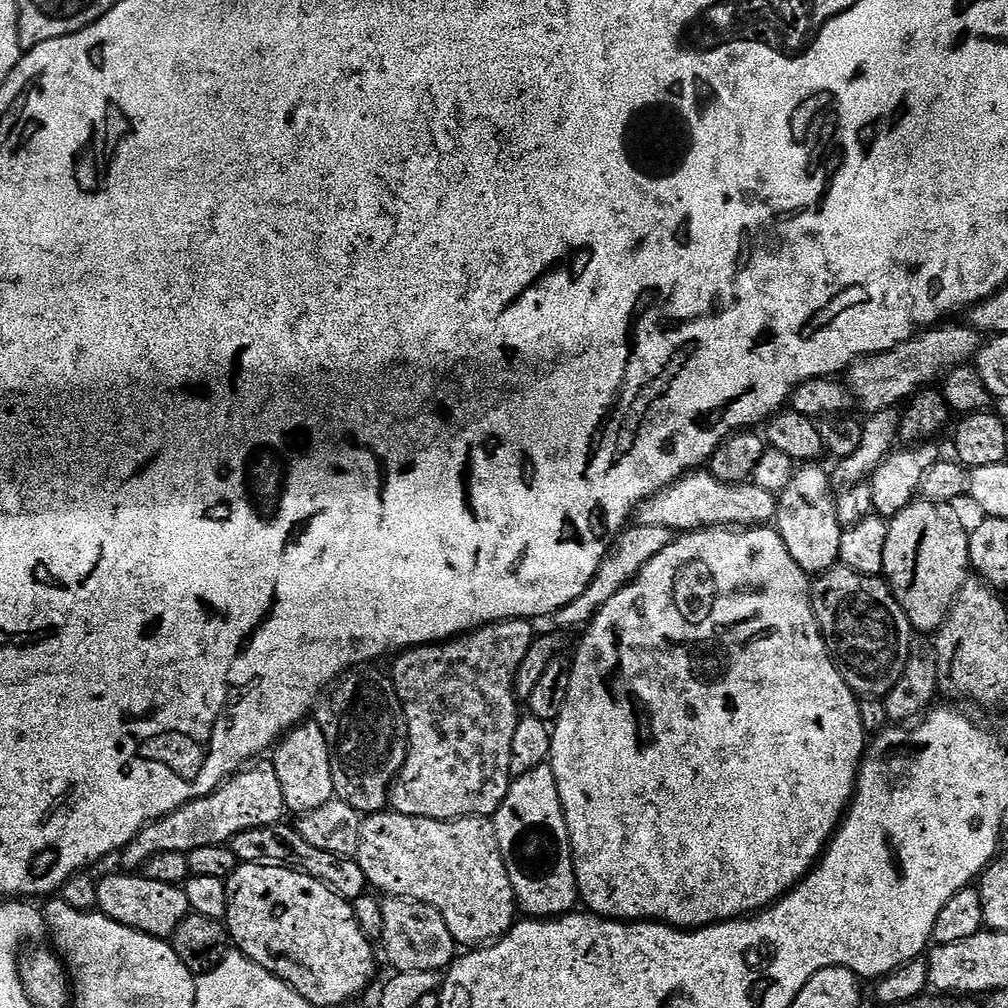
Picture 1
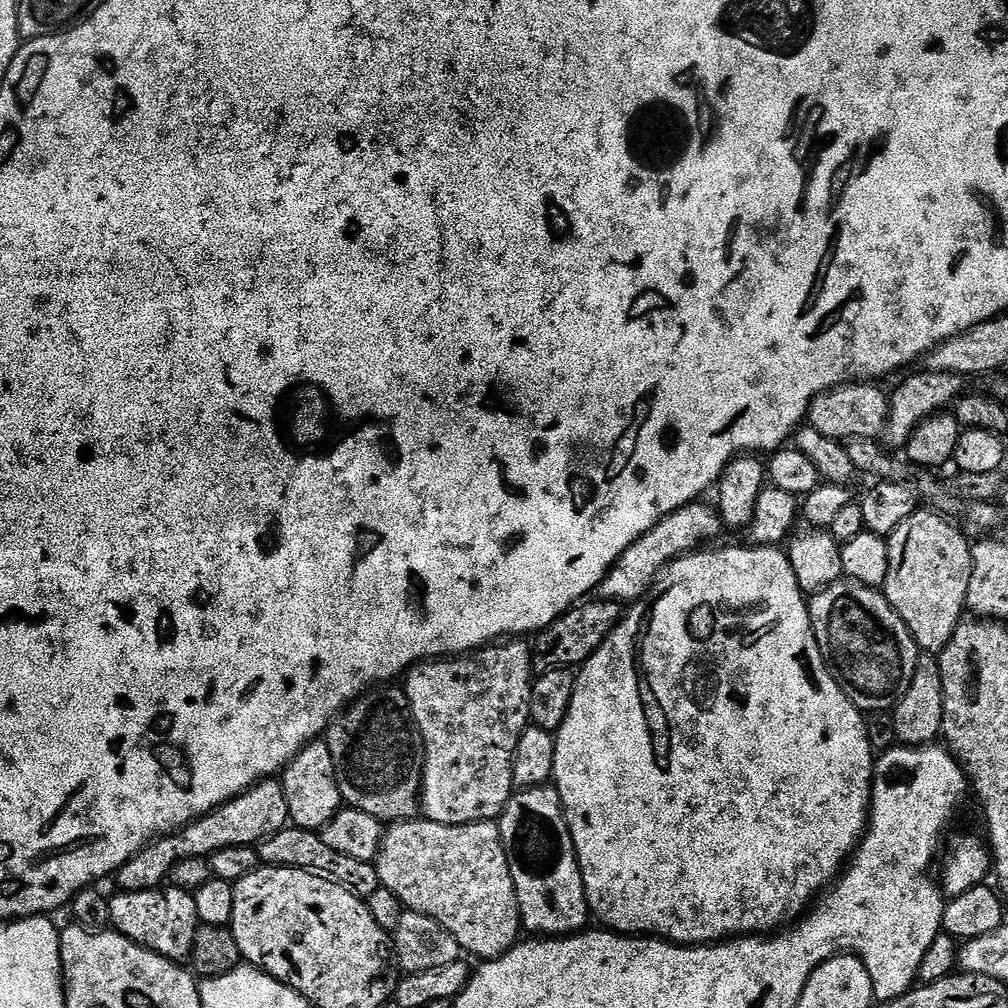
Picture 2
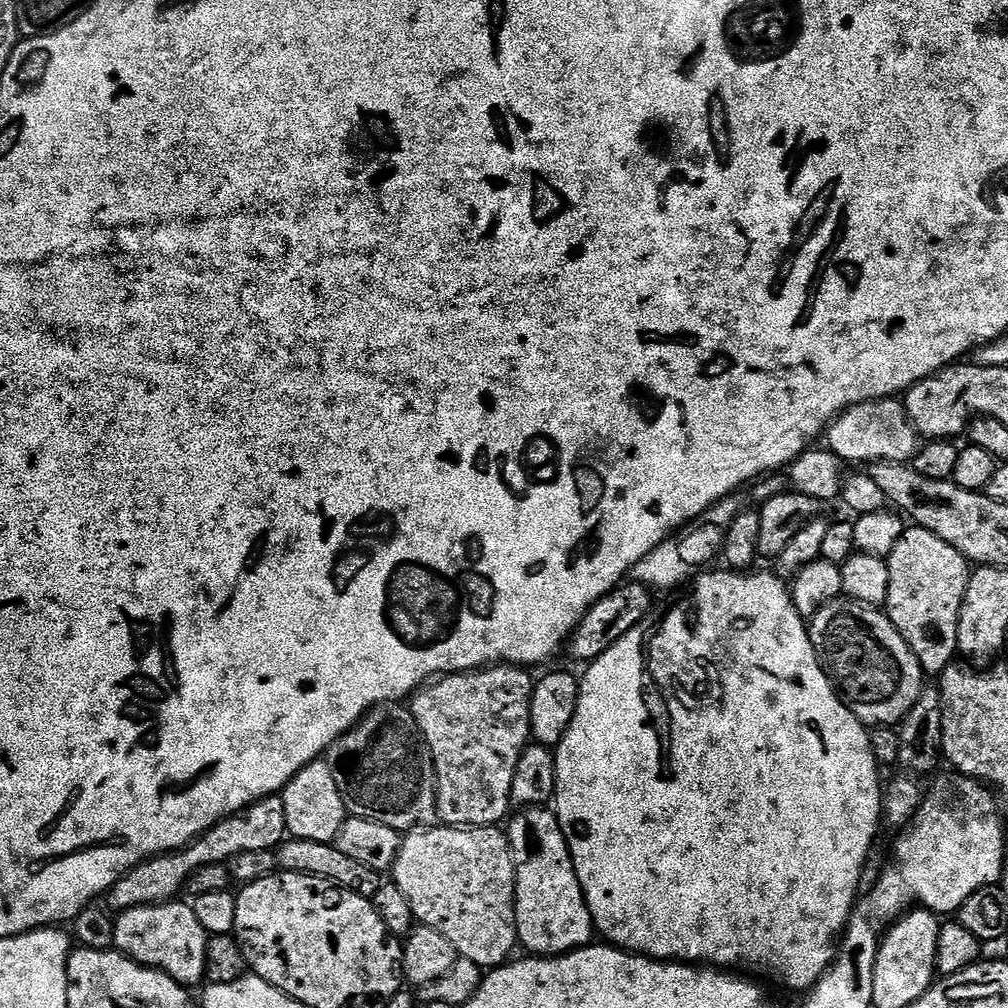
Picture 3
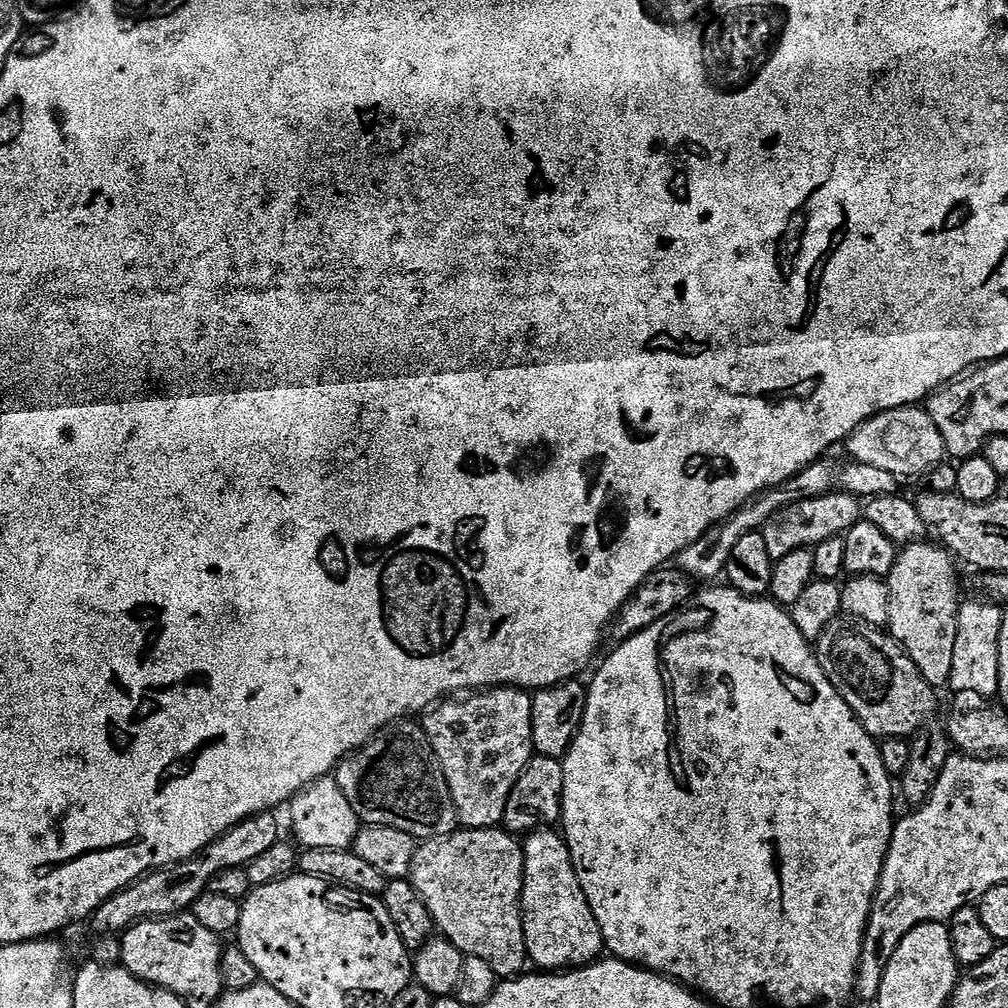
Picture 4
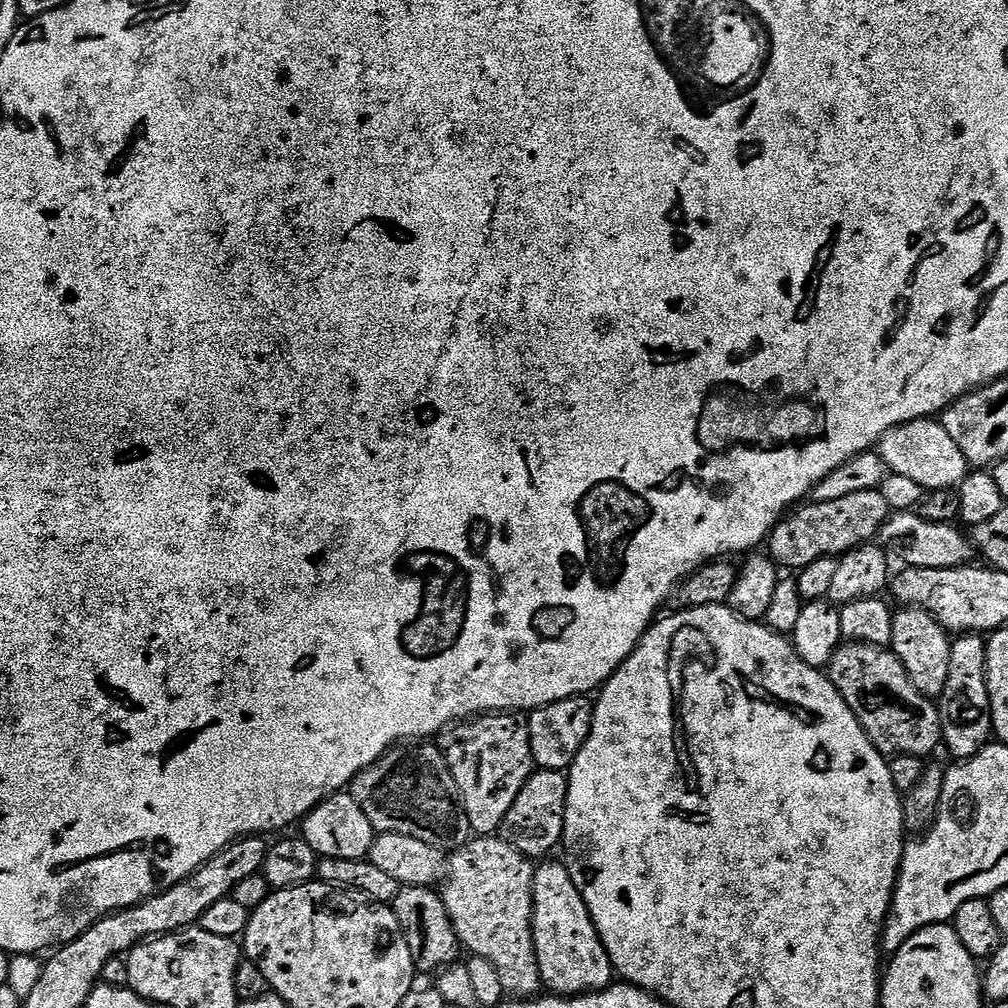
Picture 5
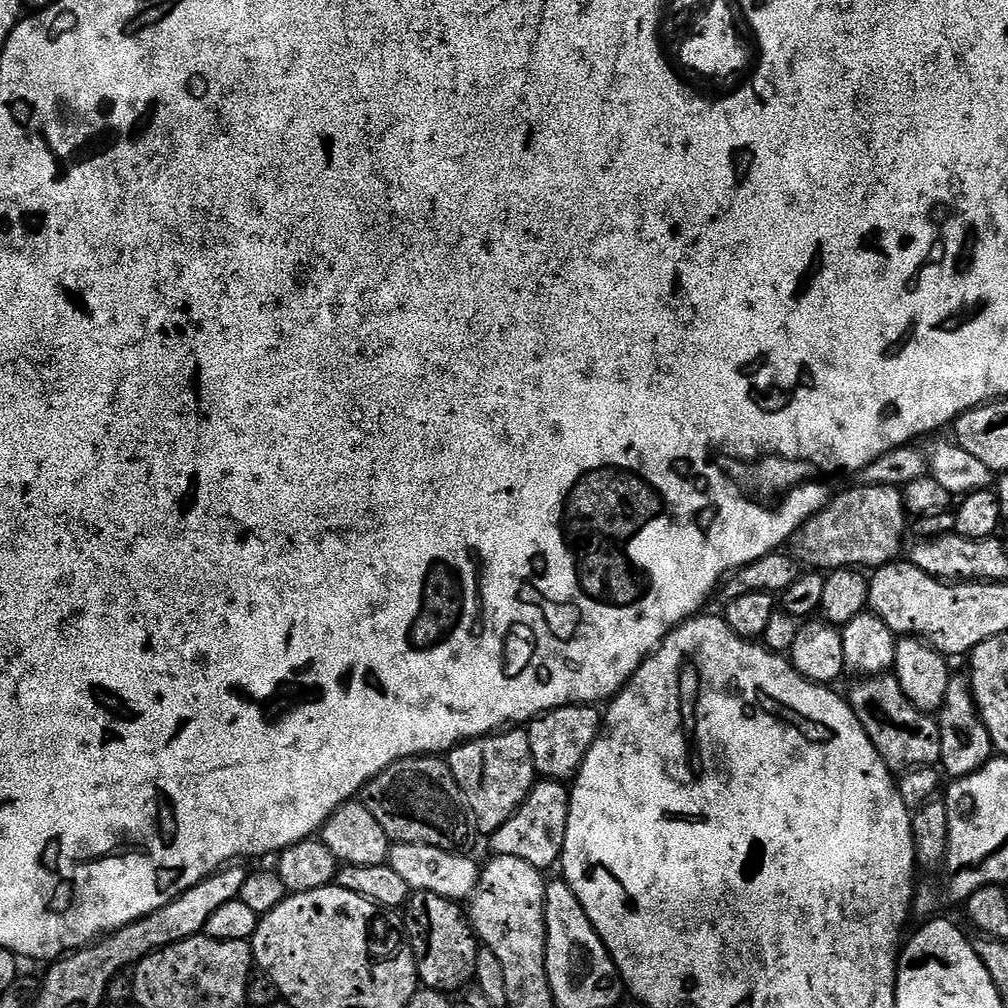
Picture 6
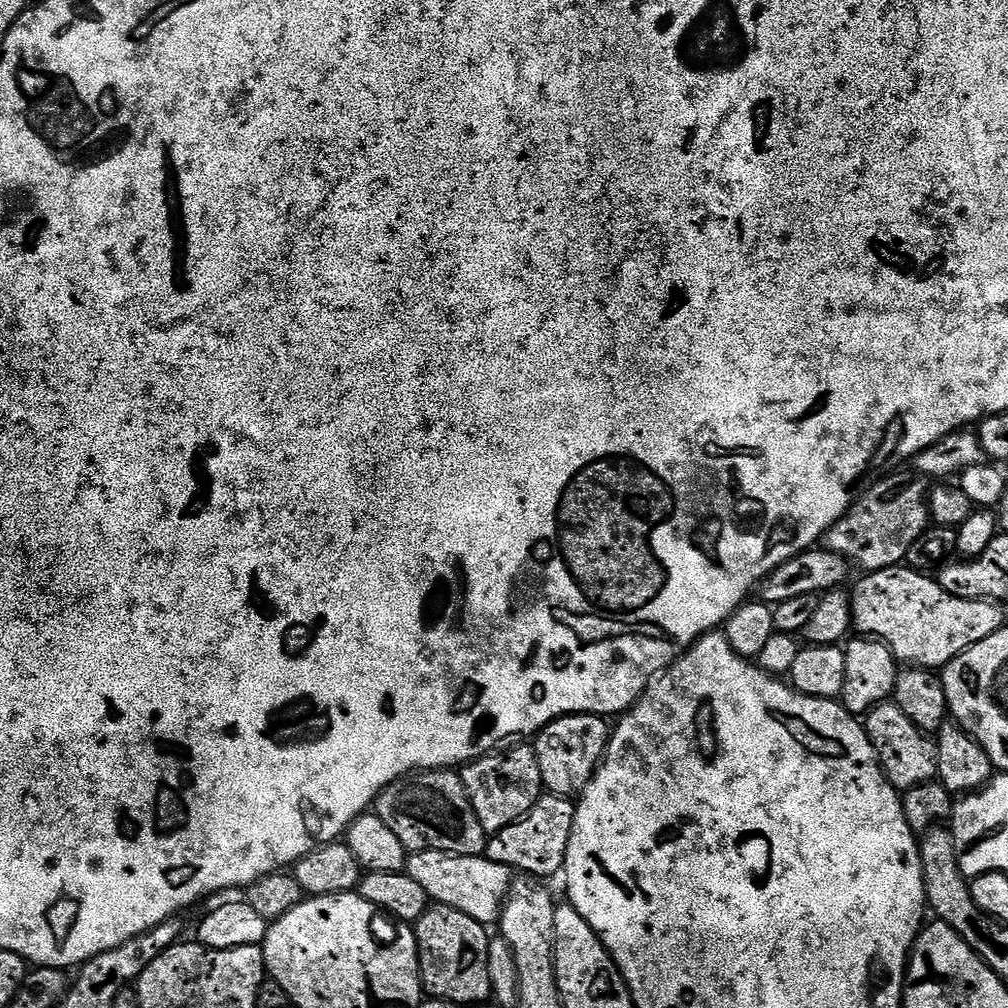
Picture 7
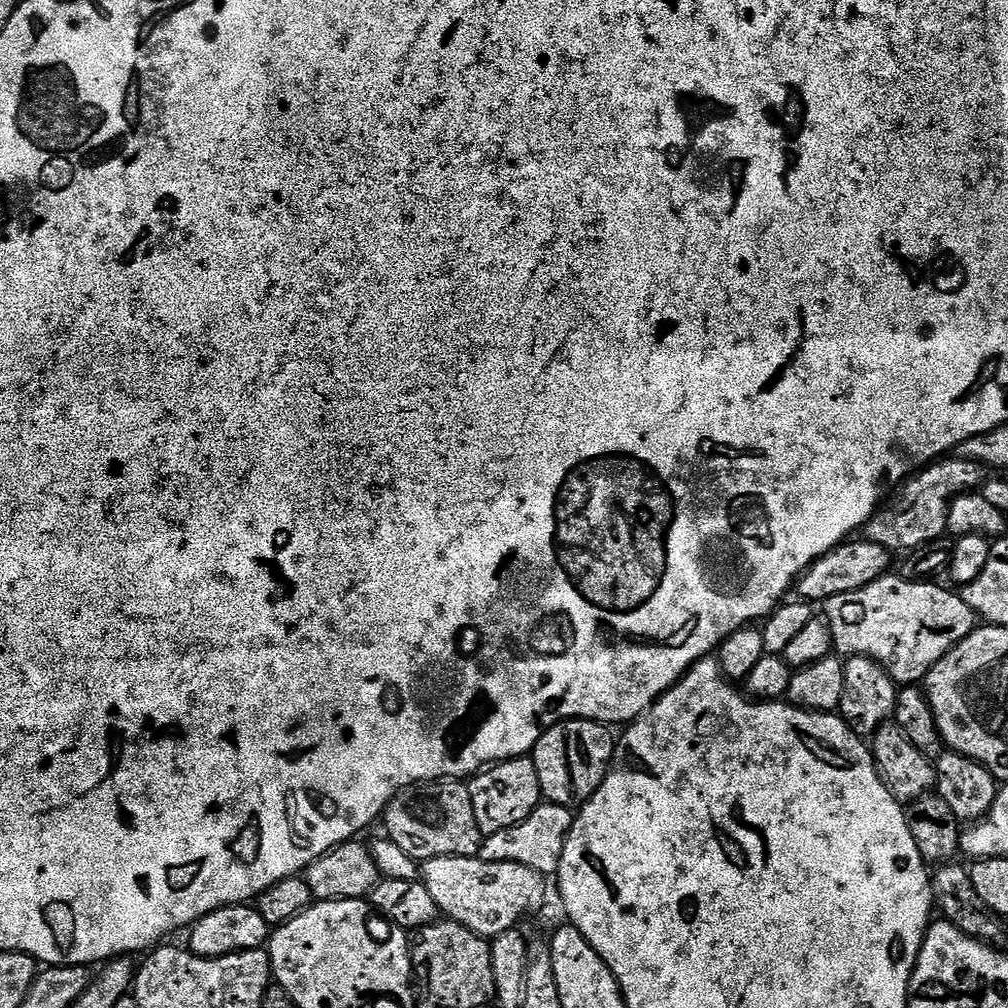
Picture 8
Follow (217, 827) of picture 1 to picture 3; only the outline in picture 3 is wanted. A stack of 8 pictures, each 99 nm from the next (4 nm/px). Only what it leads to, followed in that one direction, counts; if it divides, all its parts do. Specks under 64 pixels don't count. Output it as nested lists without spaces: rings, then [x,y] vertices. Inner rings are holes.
[[[277,794],[255,800],[249,808],[243,808],[241,812],[226,817],[186,847],[179,848],[176,852],[166,852],[162,856],[153,856],[151,860],[143,860],[137,868],[131,868],[125,876],[118,878],[118,882],[114,882],[114,886],[108,888],[107,907],[113,913],[119,914],[134,906],[175,901],[179,897],[176,895],[185,891],[194,870],[211,864],[223,864],[246,850],[279,849],[287,836],[283,795]]]

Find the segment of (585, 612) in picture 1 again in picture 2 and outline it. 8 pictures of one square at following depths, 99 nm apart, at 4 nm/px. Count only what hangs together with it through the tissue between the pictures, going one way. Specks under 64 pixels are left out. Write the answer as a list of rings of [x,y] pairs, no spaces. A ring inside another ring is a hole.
[[[697,502],[679,508],[674,514],[655,524],[643,538],[631,544],[620,555],[618,562],[614,562],[614,566],[600,584],[599,599],[613,600],[615,604],[621,606],[635,604],[637,600],[644,599],[653,591],[656,581],[669,564],[673,564],[679,556],[686,556],[716,542],[711,540],[718,539],[720,532],[722,533],[722,521],[715,507],[707,508],[704,502]]]

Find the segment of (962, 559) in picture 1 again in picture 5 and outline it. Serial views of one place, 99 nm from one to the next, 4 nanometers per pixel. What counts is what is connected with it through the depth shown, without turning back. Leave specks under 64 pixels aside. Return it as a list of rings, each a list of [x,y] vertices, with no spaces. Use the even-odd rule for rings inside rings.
[[[904,606],[892,617],[894,634],[890,650],[906,666],[906,674],[910,682],[914,682],[914,690],[927,700],[939,701],[942,690],[946,690],[946,678],[950,675],[950,650],[952,640],[950,634],[943,628],[925,608]]]

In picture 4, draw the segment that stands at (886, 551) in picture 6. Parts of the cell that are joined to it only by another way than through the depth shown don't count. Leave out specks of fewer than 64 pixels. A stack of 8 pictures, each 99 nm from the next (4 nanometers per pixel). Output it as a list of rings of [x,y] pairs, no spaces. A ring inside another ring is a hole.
[[[833,490],[826,496],[819,496],[806,502],[794,502],[794,506],[778,510],[778,514],[774,514],[774,518],[770,518],[770,522],[764,524],[762,531],[766,538],[766,550],[775,562],[786,558],[786,554],[799,548],[813,549],[817,544],[826,542],[826,538],[843,536],[855,524],[859,524],[861,519],[861,501],[849,492]]]

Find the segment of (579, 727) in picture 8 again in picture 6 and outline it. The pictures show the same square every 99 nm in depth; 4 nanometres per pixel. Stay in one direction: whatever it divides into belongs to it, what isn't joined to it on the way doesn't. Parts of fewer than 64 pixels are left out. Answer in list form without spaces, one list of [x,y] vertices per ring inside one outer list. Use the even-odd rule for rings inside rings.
[[[570,704],[566,708],[555,708],[553,712],[543,713],[527,725],[530,754],[534,754],[534,766],[543,779],[568,782],[575,777],[600,732],[602,716],[596,711],[592,706]]]

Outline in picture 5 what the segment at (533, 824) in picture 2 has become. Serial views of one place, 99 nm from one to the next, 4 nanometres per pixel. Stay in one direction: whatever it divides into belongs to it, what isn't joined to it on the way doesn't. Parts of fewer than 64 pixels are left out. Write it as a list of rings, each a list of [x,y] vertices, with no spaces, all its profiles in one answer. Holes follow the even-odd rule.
[[[552,862],[541,863],[536,868],[532,887],[532,937],[541,985],[558,996],[600,992],[614,980],[606,946],[602,946],[590,910],[586,910],[586,902],[582,902],[582,894],[578,894],[578,886],[574,886],[567,864],[548,863]]]

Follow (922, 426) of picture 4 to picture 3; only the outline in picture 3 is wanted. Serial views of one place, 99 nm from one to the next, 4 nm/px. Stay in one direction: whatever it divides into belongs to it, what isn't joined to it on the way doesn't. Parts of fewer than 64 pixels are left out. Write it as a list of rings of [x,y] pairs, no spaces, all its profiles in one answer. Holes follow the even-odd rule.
[[[889,398],[887,400],[871,400],[870,402],[866,402],[865,404],[855,404],[852,408],[847,408],[845,412],[840,413],[839,416],[836,417],[835,420],[832,421],[831,424],[828,425],[826,429],[826,441],[828,440],[827,447],[831,449],[831,451],[835,452],[837,456],[840,457],[841,461],[848,462],[848,460],[853,460],[854,463],[860,464],[863,460],[868,460],[867,462],[875,462],[878,460],[889,460],[890,462],[898,462],[899,464],[907,464],[909,461],[915,457],[918,449],[921,447],[922,440],[918,435],[916,428],[910,422],[910,418],[908,417],[908,412],[905,410],[903,403],[899,399]]]

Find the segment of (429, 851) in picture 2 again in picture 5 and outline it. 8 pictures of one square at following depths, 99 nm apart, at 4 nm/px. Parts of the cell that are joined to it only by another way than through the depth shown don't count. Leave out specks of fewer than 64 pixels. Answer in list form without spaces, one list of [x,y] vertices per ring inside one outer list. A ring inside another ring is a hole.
[[[499,835],[476,836],[467,844],[457,848],[446,860],[446,871],[442,881],[444,905],[450,914],[450,922],[461,945],[473,956],[486,958],[498,970],[502,990],[512,998],[532,998],[541,991],[538,958],[534,954],[532,937],[532,887],[536,868],[514,846],[500,839]]]

